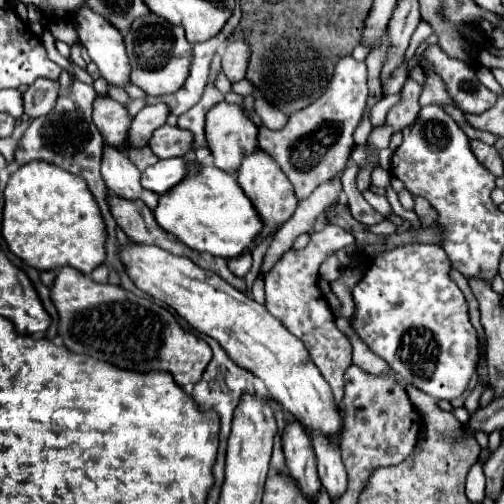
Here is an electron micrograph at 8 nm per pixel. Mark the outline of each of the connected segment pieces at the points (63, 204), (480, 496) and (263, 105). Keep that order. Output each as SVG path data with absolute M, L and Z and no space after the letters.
M44 161L22 165L4 189L2 237L28 267L52 271L64 265L90 275L106 257L104 221L84 179Z
M480 459L468 473L468 481L466 481L466 497L470 499L470 503L482 503L484 501L484 473L482 473L482 465L484 461Z
M256 97L254 108L256 113L262 117L262 121L264 121L264 125L268 129L280 129L288 121L288 117L282 111L268 105L268 102L263 97Z

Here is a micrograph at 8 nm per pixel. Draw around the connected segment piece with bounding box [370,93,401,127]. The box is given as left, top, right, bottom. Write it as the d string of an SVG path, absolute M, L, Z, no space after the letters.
M401 93L390 95L384 98L374 105L370 111L370 122L374 127L384 124L386 115L395 104L401 100Z

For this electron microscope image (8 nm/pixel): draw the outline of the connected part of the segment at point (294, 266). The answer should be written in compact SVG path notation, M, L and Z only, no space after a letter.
M328 225L320 233L314 233L310 239L310 245L306 249L290 249L282 255L282 259L272 267L272 271L264 277L266 283L266 309L282 321L282 325L296 335L304 347L308 349L312 361L320 369L322 377L332 389L336 409L344 417L344 371L348 365L352 365L352 345L344 333L338 331L334 325L334 315L324 299L320 287L318 287L318 267L320 263L336 249L352 245L352 233L344 231L342 227Z

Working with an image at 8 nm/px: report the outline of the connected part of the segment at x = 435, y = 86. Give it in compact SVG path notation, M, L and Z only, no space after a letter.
M426 69L424 75L426 75L426 87L424 87L422 95L420 95L420 105L422 107L424 105L444 105L444 103L454 105L450 95L446 93L446 87L444 87L442 79L432 69Z

